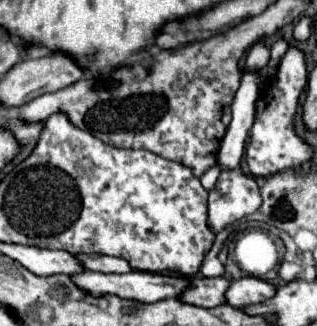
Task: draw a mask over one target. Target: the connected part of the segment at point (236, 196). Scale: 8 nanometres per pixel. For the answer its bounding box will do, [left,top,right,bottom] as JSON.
[208,168,262,232]

